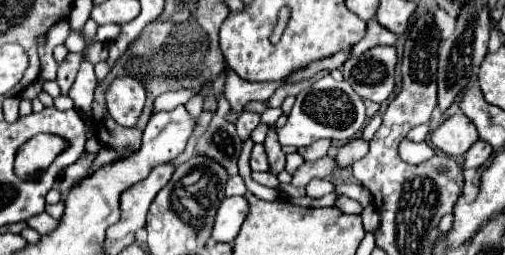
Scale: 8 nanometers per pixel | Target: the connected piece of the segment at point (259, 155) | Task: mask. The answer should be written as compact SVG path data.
M253 145L251 159L249 159L249 167L251 167L251 171L269 171L271 169L263 145Z

